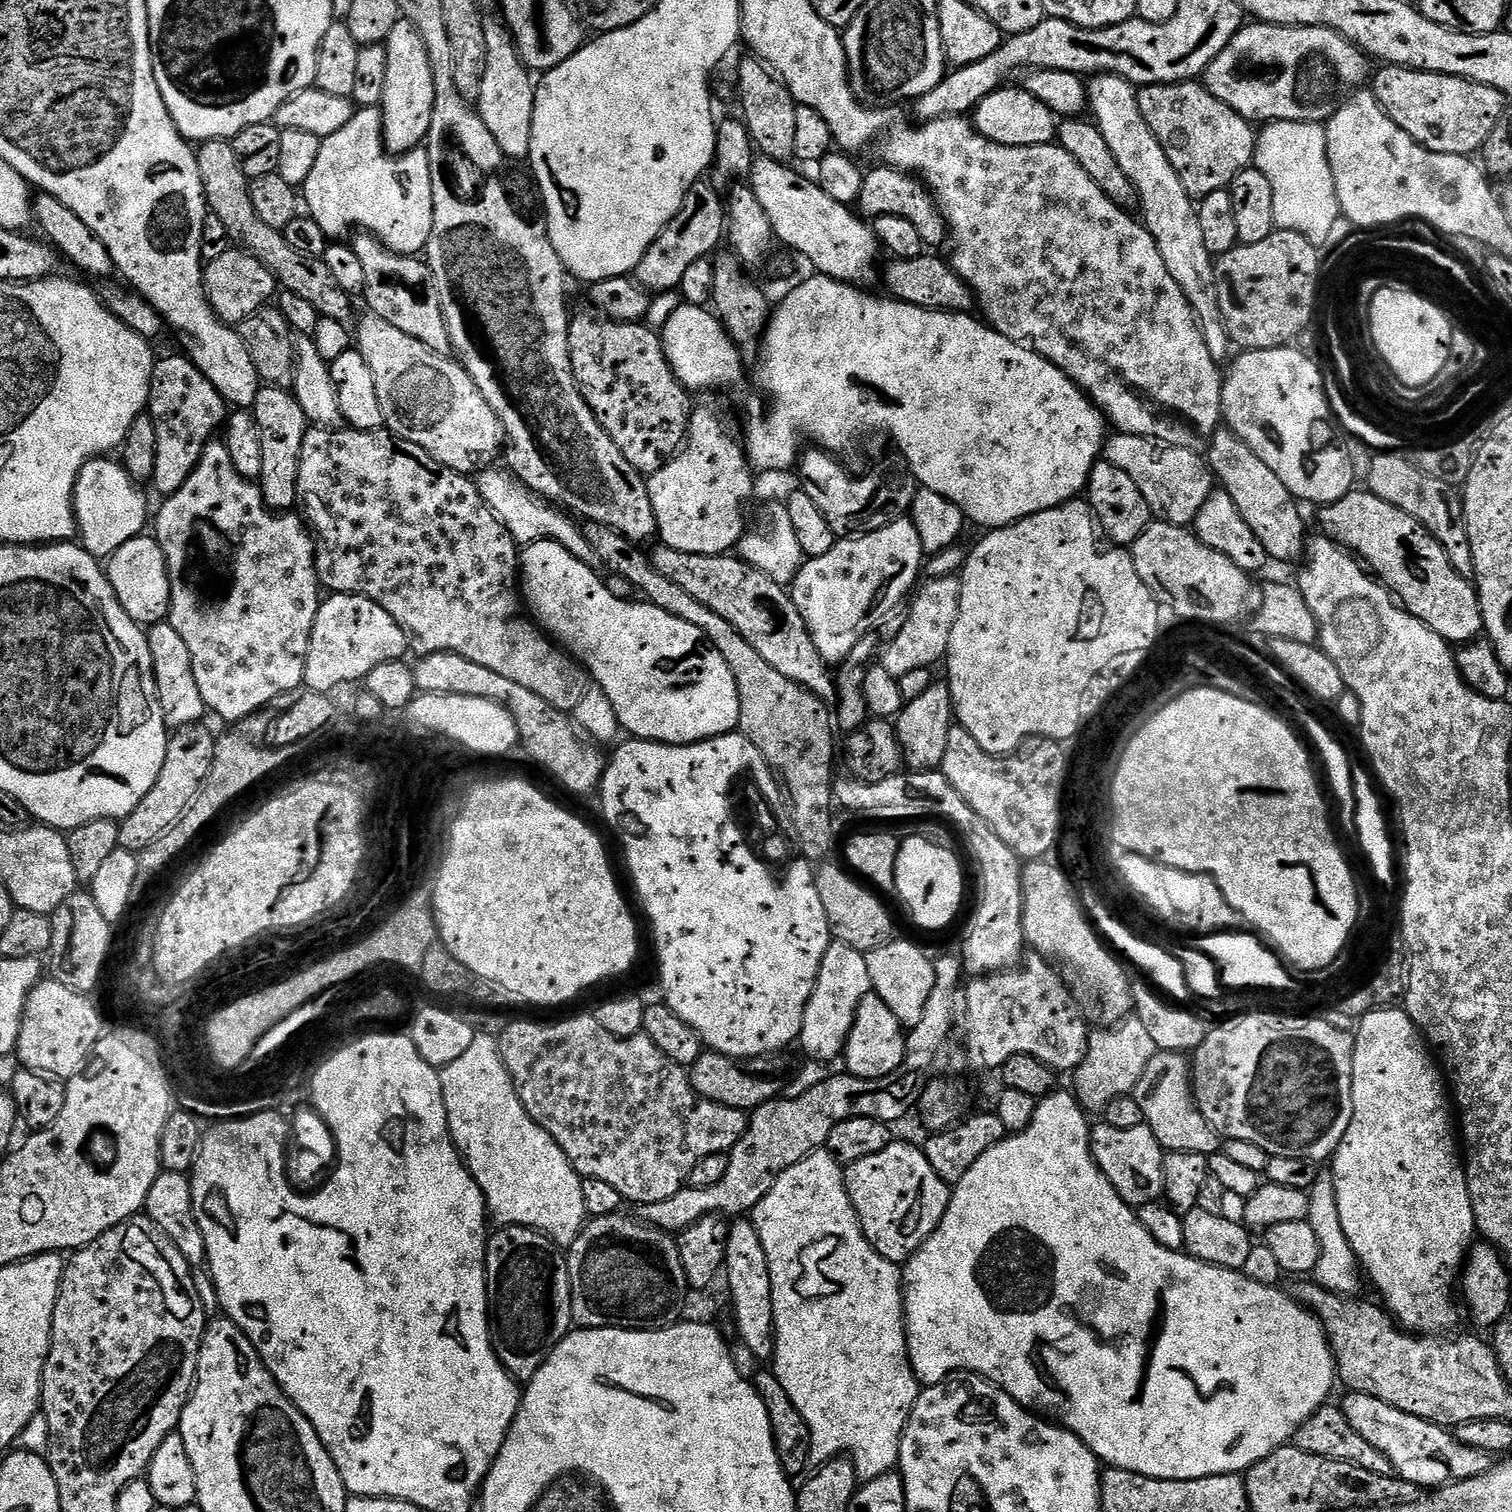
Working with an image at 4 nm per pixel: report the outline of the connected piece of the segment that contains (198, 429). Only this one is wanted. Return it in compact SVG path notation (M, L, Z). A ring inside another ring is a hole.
M177 354L168 356L165 360L157 359L152 366L152 383L148 385L148 407L147 415L152 418L154 434L156 435L156 457L154 458L154 472L150 481L161 492L161 497L173 496L186 482L196 468L196 463L200 460L201 451L207 446L209 440L217 435L216 431L221 431L230 408L225 400L218 394L218 390L213 384L200 373L198 366L193 364L187 356Z

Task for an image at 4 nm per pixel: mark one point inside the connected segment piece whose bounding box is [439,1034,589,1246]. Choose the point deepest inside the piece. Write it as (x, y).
(527, 1181)

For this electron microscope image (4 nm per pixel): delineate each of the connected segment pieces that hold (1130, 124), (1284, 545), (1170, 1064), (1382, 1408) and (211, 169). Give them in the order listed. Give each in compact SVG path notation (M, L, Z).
M1097 74L1087 81L1087 86L1091 119L1106 140L1106 146L1110 146L1110 154L1114 154L1122 174L1126 174L1136 188L1139 211L1144 211L1144 227L1154 238L1158 254L1162 254L1162 262L1166 264L1166 270L1170 270L1170 278L1174 278L1196 312L1213 359L1227 361L1230 341L1224 329L1224 319L1220 317L1214 257L1208 253L1206 242L1202 239L1202 226L1198 226L1198 208L1193 197L1182 186L1174 166L1170 166L1170 158L1166 158L1166 150L1162 150L1146 118L1142 118L1136 97L1137 85L1120 76Z
M1227 427L1217 428L1211 440L1206 445L1206 459L1213 477L1218 481L1219 487L1234 500L1238 506L1238 514L1246 518L1246 526L1254 530L1258 542L1268 552L1273 561L1296 560L1299 561L1306 552L1306 539L1304 540L1304 520L1300 517L1301 505L1296 497L1282 486L1282 478L1242 442Z
M1157 1051L1150 1058L1134 1095L1144 1115L1144 1123L1154 1138L1158 1138L1161 1148L1168 1152L1189 1152L1206 1157L1215 1156L1221 1151L1221 1137L1206 1122L1200 1107L1196 1105L1190 1060L1185 1053Z
M1349 1391L1347 1395L1342 1403L1346 1422L1350 1422L1350 1426L1354 1426L1354 1430L1358 1430L1358 1434L1366 1438L1370 1446L1374 1446L1374 1450L1385 1456L1388 1468L1405 1485L1408 1483L1416 1488L1435 1490L1446 1484L1457 1484L1466 1478L1478 1478L1478 1474L1486 1474L1492 1469L1493 1453L1474 1450L1474 1446L1458 1442L1456 1435L1441 1424L1406 1414L1370 1394Z
M206 140L195 149L195 153L204 203L207 204L209 213L216 216L218 222L222 222L222 226L226 228L229 241L237 249L265 264L283 291L310 302L310 306L314 306L314 310L323 319L347 321L352 312L353 297L336 285L323 259L300 256L290 250L284 241L284 233L266 226L266 222L262 222L262 218L254 214L254 202L250 202L248 193L250 181L246 174L242 174L242 166L238 166L238 158L231 143L227 140Z

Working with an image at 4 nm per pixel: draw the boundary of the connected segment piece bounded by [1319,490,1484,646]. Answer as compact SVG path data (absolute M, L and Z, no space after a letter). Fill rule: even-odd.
M1367 490L1347 492L1338 502L1323 505L1319 512L1319 531L1341 548L1359 557L1374 573L1375 579L1379 580L1393 597L1407 608L1408 613L1421 620L1426 626L1430 626L1434 634L1448 641L1449 645L1463 646L1475 641L1483 633L1482 610L1476 597L1473 581L1456 572L1446 556L1446 551L1424 528L1419 519Z

